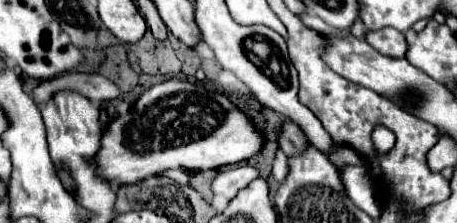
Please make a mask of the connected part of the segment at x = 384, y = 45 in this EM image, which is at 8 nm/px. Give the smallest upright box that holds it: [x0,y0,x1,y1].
[366,28,406,58]

